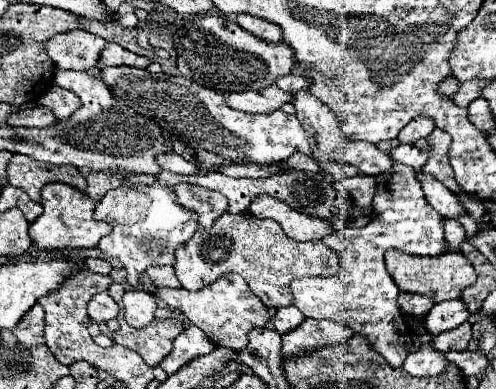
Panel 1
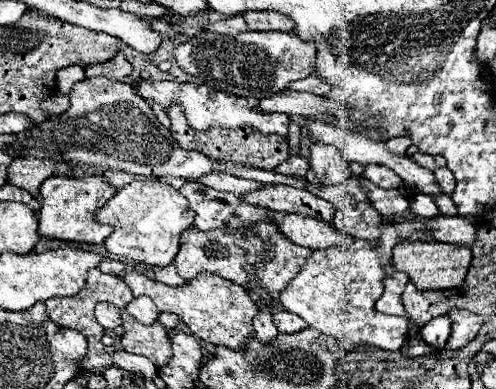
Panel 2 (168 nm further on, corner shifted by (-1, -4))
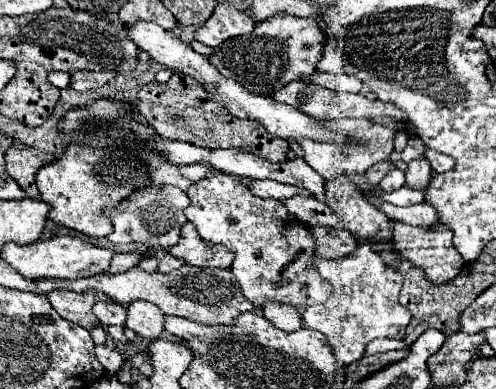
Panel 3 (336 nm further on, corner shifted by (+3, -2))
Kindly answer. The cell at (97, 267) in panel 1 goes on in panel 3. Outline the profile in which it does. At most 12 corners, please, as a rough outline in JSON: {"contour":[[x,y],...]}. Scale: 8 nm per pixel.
{"contour":[[151,252],[115,254],[109,274],[137,266]]}

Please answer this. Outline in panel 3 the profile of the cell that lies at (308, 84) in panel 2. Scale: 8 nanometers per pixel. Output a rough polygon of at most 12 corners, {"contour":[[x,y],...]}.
{"contour":[[315,72],[309,82],[337,90],[361,92],[363,84],[347,74]]}

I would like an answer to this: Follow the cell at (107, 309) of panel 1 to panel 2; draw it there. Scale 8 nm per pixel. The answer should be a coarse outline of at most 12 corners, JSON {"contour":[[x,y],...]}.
{"contour":[[109,302],[95,306],[95,318],[105,330],[121,326],[121,312]]}

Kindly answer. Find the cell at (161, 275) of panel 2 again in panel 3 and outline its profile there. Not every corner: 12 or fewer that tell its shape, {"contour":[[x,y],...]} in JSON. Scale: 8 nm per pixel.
{"contour":[[165,250],[153,256],[159,260],[159,272],[171,272],[185,264]]}

